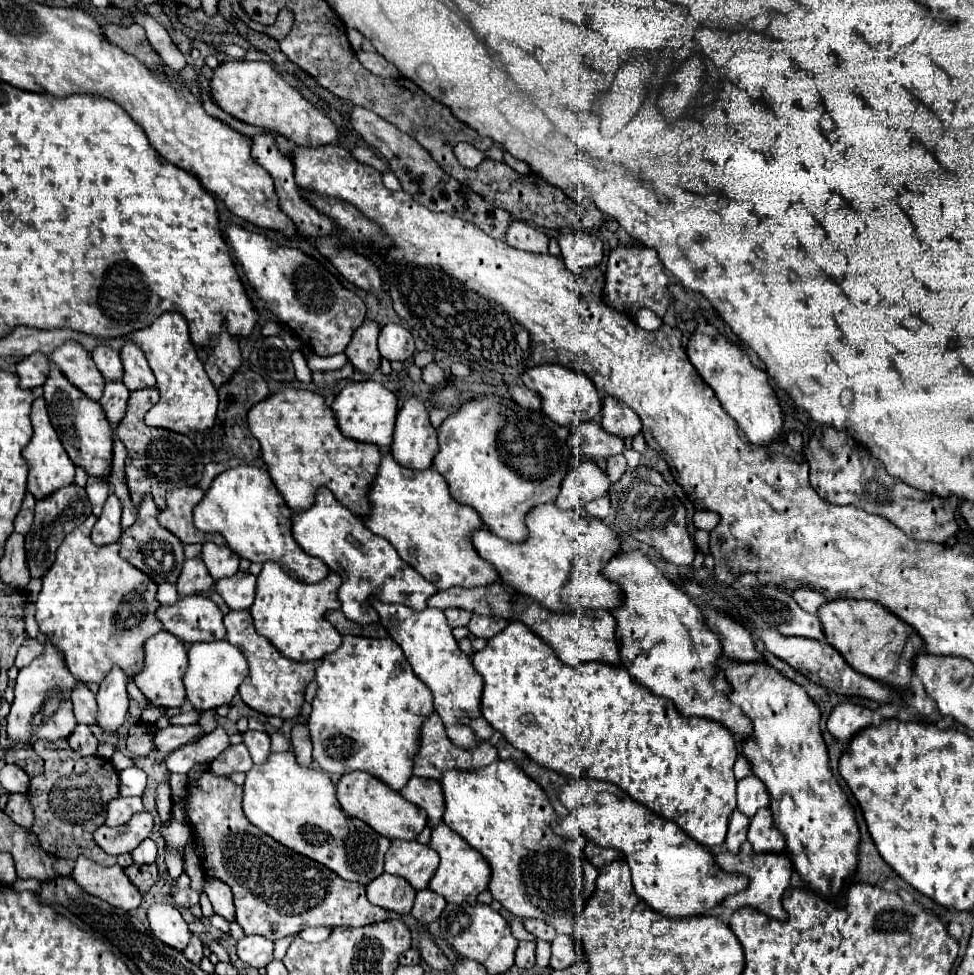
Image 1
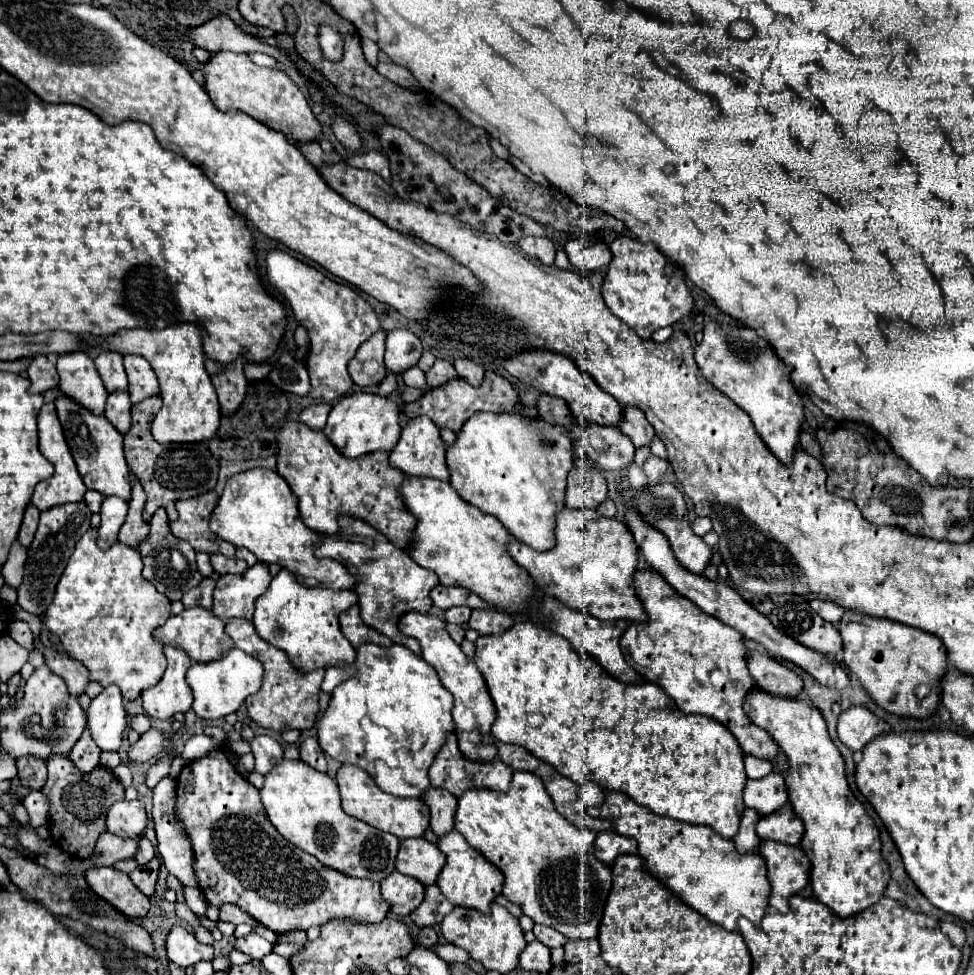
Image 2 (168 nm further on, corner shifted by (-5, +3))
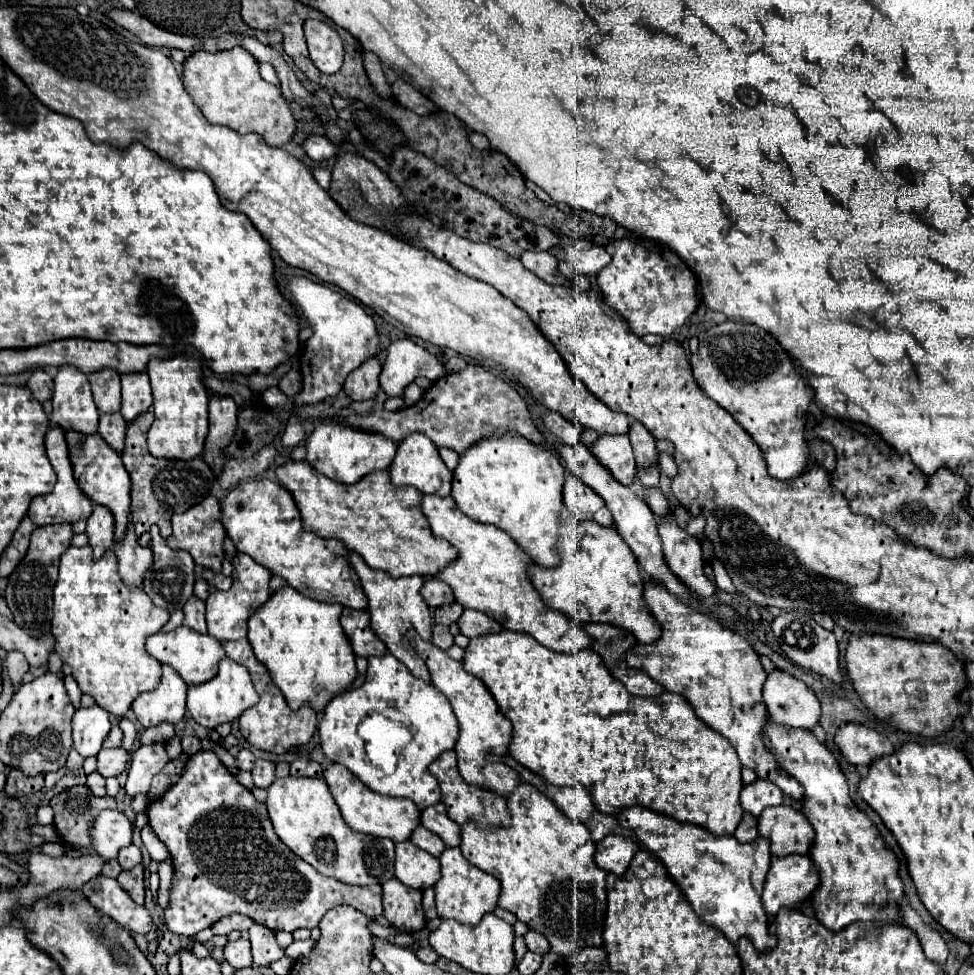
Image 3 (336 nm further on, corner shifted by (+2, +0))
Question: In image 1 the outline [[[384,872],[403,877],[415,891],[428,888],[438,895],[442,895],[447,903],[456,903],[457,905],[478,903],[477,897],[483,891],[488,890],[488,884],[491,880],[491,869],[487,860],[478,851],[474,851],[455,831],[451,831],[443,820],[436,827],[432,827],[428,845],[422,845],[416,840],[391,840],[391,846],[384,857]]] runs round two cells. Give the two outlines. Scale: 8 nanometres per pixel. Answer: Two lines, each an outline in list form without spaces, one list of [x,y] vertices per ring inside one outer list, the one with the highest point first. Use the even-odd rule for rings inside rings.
[[[443,820],[436,827],[432,827],[428,844],[440,857],[438,869],[429,882],[428,889],[442,895],[447,903],[457,905],[478,903],[477,897],[483,891],[488,890],[491,880],[491,869],[487,860],[478,851],[474,851],[455,831],[451,831]]]
[[[391,840],[384,857],[384,872],[403,877],[415,891],[422,891],[428,888],[439,863],[439,855],[429,844]]]

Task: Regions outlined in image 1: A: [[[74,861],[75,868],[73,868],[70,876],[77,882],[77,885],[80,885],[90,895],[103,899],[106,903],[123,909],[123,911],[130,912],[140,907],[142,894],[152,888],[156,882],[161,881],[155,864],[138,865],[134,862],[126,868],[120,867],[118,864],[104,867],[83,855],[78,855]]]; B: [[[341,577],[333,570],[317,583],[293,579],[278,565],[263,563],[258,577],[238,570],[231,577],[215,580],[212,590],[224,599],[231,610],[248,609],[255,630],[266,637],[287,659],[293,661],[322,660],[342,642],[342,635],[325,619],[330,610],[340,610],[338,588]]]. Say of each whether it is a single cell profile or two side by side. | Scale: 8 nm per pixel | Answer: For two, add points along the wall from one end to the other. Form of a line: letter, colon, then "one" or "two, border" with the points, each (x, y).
A: two, border (124, 868), (123, 872), (126, 877), (142, 893)
B: two, border (256, 577), (254, 597), (249, 609)

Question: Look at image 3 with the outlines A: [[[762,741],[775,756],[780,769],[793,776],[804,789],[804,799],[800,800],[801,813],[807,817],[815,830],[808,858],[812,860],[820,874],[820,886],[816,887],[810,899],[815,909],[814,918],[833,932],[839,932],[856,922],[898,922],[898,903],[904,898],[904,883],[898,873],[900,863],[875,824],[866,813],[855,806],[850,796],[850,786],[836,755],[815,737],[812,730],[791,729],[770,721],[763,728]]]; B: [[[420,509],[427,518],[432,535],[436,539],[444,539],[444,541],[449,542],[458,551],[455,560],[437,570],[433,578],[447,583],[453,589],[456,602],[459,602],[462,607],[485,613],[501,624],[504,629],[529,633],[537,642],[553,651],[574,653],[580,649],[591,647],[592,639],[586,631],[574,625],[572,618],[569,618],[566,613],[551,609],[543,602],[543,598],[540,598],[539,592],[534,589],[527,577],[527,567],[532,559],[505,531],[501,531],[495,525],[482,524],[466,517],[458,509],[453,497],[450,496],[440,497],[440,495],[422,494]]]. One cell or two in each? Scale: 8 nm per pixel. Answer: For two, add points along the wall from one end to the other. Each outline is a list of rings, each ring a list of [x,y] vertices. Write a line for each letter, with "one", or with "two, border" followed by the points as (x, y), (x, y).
A: one
B: one

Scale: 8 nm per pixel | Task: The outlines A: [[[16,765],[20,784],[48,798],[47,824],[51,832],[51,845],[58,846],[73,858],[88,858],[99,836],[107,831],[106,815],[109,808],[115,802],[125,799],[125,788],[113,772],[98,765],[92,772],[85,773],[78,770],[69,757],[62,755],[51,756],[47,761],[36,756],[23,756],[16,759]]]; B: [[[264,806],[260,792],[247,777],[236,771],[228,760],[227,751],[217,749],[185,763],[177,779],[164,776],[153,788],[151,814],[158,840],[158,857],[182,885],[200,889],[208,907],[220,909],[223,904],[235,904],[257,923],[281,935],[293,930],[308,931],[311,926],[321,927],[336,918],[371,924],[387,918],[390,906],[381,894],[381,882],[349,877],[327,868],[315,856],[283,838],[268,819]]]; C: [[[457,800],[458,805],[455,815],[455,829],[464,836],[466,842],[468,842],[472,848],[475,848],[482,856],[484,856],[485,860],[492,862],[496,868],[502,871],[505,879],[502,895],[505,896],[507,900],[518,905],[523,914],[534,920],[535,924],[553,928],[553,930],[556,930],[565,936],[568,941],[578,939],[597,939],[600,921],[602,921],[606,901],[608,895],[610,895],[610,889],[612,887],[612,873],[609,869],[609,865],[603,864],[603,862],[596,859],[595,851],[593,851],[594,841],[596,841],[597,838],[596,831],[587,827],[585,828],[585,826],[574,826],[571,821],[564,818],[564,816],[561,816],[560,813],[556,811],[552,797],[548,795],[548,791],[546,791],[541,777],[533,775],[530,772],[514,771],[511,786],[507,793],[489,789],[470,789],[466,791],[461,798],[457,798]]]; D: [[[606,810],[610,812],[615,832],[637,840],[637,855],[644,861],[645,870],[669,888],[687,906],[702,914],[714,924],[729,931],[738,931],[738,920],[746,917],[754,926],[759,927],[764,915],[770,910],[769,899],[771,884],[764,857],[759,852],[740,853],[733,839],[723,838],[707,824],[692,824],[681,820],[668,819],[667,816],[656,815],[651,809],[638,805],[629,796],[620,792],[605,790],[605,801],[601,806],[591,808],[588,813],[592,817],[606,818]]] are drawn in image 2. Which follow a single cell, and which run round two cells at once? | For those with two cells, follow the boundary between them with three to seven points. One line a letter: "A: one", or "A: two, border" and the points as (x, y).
A: two, border (46, 761), (46, 780), (40, 791)
B: two, border (175, 779), (176, 797), (173, 814), (177, 825), (191, 845), (192, 870), (197, 887)
C: one
D: one

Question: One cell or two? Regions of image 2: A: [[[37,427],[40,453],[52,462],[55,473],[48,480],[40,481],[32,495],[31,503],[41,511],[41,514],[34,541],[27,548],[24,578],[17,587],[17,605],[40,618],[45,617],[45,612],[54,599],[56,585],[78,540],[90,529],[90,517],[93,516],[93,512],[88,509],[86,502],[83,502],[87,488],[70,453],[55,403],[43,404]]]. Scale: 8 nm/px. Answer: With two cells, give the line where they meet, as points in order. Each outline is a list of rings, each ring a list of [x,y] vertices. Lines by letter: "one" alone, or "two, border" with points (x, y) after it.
A: two, border (82, 501), (63, 503), (41, 511)

